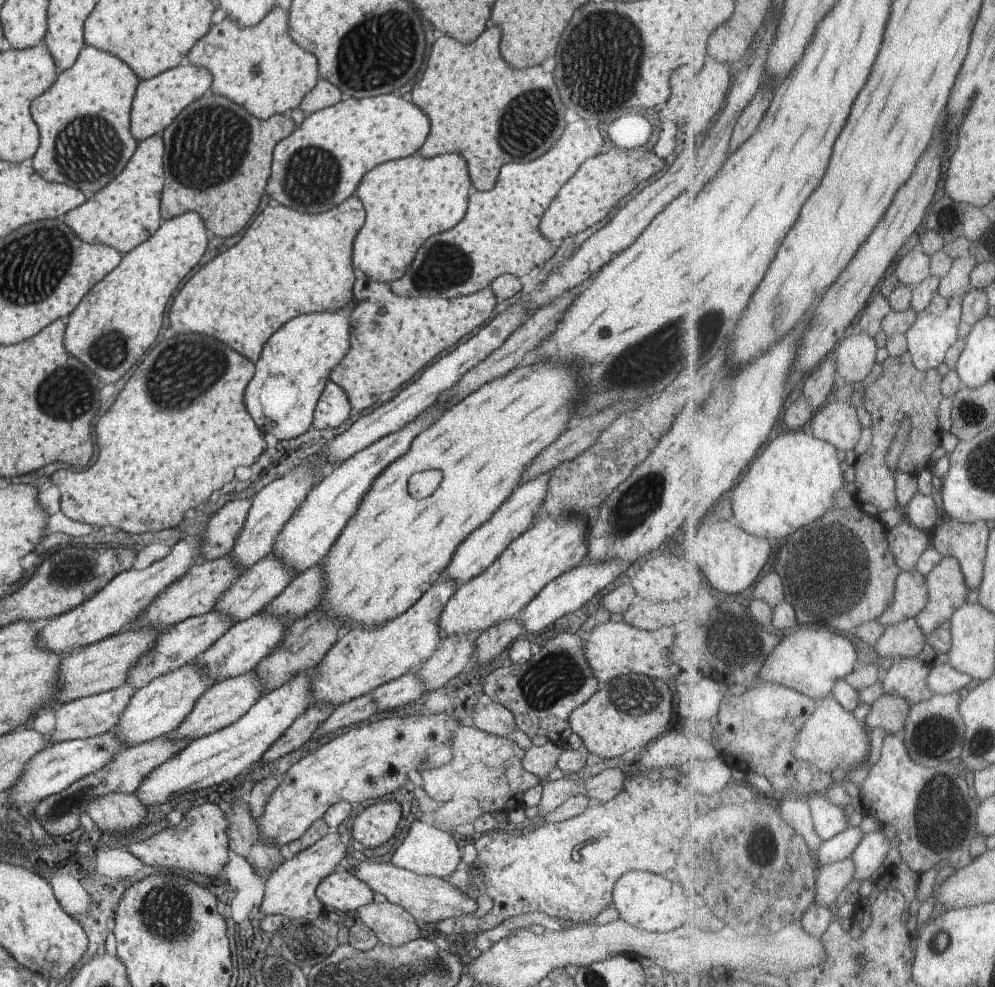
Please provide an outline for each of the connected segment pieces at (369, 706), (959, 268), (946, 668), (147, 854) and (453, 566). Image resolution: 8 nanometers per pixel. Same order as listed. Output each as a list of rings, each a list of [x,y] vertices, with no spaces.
[[[370,694],[341,703],[335,706],[331,714],[318,726],[314,737],[321,737],[333,730],[339,730],[339,728],[345,728],[345,726],[351,726],[357,722],[361,723],[362,720],[367,720],[375,710],[374,700]]]
[[[959,257],[955,260],[951,272],[946,277],[942,277],[940,293],[945,297],[965,296],[972,288],[971,273],[978,266],[977,258]]]
[[[948,662],[944,664],[933,663],[928,681],[935,694],[950,695],[969,686],[973,679],[975,679],[974,676],[957,670]]]
[[[203,804],[191,808],[176,826],[168,826],[147,840],[130,843],[127,850],[145,866],[152,866],[158,870],[161,868],[160,872],[169,870],[190,876],[191,872],[197,872],[205,876],[215,876],[219,872],[222,873],[228,861],[227,831],[228,820],[217,804]]]
[[[550,472],[539,475],[533,480],[523,483],[519,488],[511,492],[511,496],[493,512],[493,514],[483,523],[468,534],[467,537],[458,544],[455,552],[451,555],[447,566],[441,574],[441,579],[445,578],[454,581],[457,585],[466,583],[473,577],[479,576],[483,569],[486,569],[507,545],[515,540],[521,533],[524,533],[530,526],[535,514],[539,512],[546,495],[546,488]]]

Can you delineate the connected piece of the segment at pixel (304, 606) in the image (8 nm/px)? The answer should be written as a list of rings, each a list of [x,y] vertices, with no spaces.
[[[321,564],[295,575],[260,612],[282,617],[286,625],[302,619],[316,608],[324,589]]]

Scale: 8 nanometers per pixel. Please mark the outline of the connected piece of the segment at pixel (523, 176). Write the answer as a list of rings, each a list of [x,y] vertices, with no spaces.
[[[575,120],[565,124],[561,136],[541,156],[529,162],[504,164],[491,190],[468,194],[463,218],[453,228],[423,241],[403,276],[388,284],[390,291],[400,297],[449,300],[488,287],[498,276],[519,278],[533,266],[545,263],[554,250],[538,231],[541,215],[579,165],[603,150],[597,128],[587,126],[585,120]]]

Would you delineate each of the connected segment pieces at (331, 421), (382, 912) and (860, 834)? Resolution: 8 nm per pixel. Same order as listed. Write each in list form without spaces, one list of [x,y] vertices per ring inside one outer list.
[[[327,380],[312,414],[312,427],[317,430],[334,429],[347,420],[351,410],[345,393]]]
[[[393,903],[369,904],[356,910],[359,922],[374,931],[383,944],[399,946],[420,938],[414,918],[399,905]]]
[[[849,827],[839,836],[829,839],[822,844],[818,858],[821,864],[830,865],[837,861],[853,857],[854,852],[860,847],[866,833],[859,827]]]

